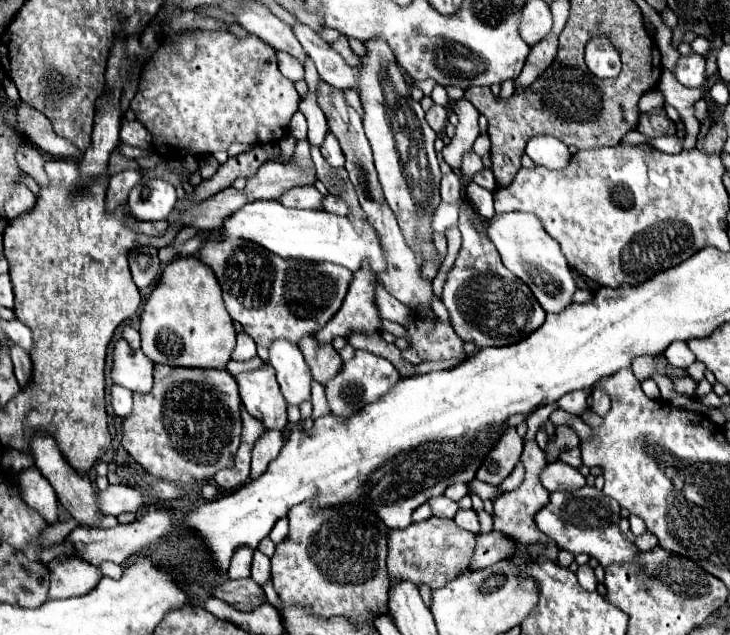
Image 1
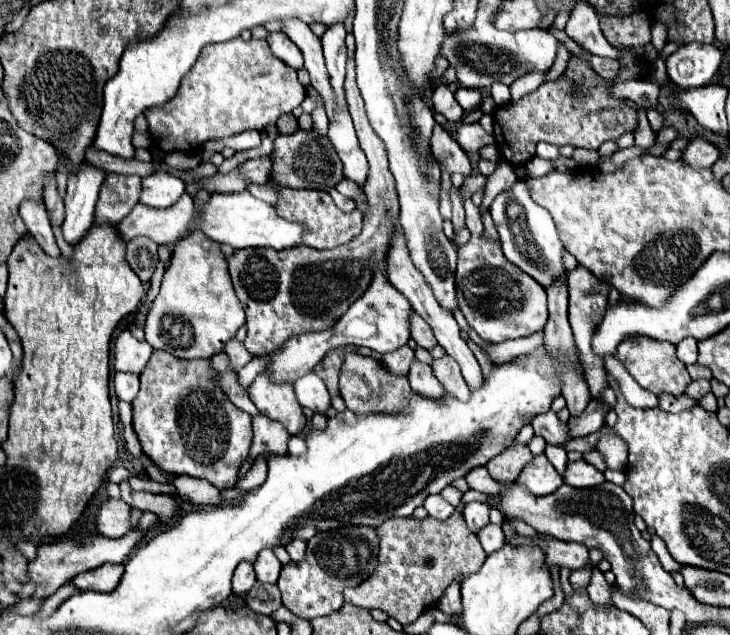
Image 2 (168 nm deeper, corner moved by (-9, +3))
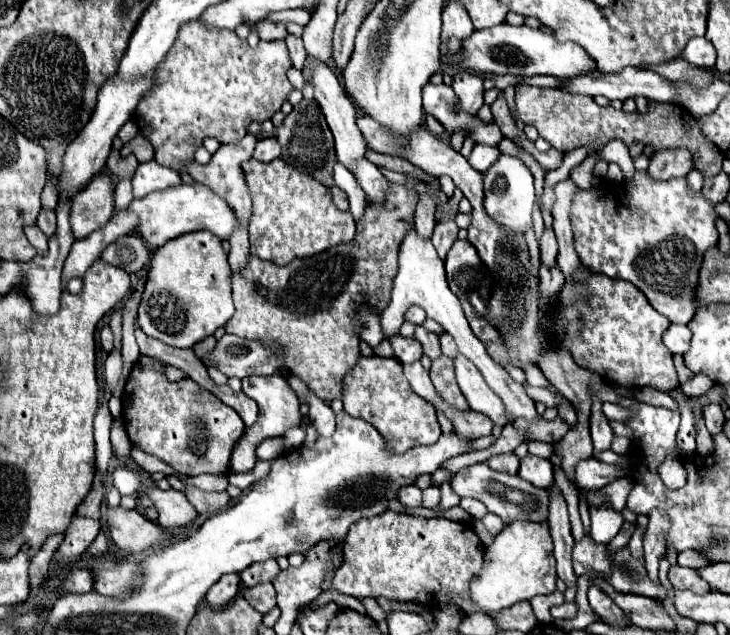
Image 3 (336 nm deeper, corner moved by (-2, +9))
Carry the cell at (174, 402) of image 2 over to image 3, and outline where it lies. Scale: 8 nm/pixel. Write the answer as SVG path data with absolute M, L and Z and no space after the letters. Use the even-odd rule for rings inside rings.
M136 364L130 372L122 392L124 426L128 436L132 434L130 440L186 476L230 472L232 450L244 432L242 418L194 380L168 382L162 370L164 364Z

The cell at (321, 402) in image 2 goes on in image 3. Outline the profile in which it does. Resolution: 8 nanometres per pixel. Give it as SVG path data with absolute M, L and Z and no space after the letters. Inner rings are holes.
M308 394L308 406L310 406L308 420L316 428L316 432L320 436L332 436L334 434L334 428L336 428L336 422L334 422L334 412L330 410L330 406L326 406L314 394Z

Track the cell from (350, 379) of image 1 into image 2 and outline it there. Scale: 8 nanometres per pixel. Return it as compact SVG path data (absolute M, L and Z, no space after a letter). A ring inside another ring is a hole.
M401 346L397 348L395 352L389 352L389 354L383 354L379 364L393 376L407 376L409 372L409 364L411 360L415 358L413 350L409 346Z

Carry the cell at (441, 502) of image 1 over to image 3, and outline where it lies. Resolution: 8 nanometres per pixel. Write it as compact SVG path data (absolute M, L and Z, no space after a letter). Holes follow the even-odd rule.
M406 486L398 490L398 502L408 508L418 508L422 502L422 490L416 486Z

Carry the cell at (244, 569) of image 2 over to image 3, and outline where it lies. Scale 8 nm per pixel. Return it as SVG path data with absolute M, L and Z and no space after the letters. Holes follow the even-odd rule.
M226 574L226 576L222 576L214 584L214 588L210 588L206 592L206 596L204 596L206 604L210 608L222 608L222 606L230 604L236 598L236 594L238 594L238 584L240 584L240 576L238 574Z

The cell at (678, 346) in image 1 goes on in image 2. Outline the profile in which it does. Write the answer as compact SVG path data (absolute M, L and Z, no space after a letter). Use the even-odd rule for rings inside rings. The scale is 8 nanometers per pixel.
M683 338L677 344L677 358L685 364L695 364L697 362L697 340Z

